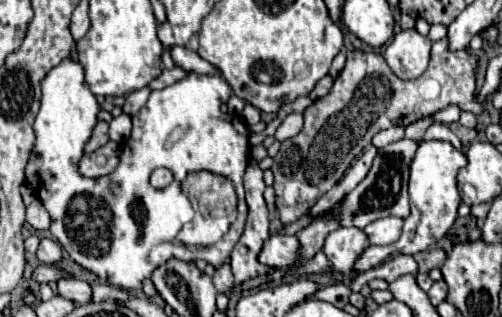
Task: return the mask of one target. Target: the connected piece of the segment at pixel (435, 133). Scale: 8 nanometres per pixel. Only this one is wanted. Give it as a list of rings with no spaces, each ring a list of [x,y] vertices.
[[[434,123],[432,127],[428,127],[424,139],[426,139],[426,141],[432,141],[432,139],[448,141],[448,143],[452,143],[456,149],[460,149],[460,139],[458,139],[458,137],[444,125],[444,123]]]

